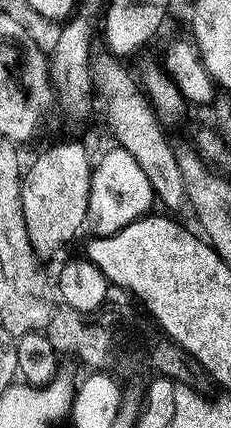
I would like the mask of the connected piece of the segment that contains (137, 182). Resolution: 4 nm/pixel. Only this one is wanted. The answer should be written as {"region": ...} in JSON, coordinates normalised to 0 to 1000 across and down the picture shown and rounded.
{"region":[[[494,341],[437,374],[416,374],[403,393],[390,446],[390,488],[377,519],[381,537],[429,558],[459,558],[498,544],[532,544],[550,526],[584,526],[584,516],[628,509],[671,484],[671,458],[654,442],[654,423],[636,423],[636,404],[602,395],[584,367],[528,343]]]}

